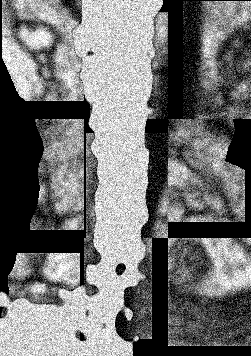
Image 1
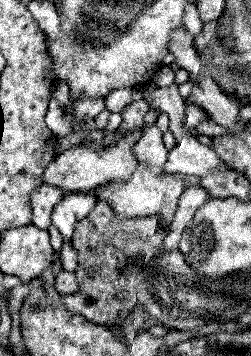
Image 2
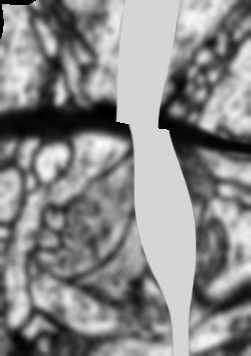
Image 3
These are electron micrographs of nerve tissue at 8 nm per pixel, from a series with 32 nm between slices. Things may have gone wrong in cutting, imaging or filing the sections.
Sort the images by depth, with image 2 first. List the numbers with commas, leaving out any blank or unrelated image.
2, 1, 3

